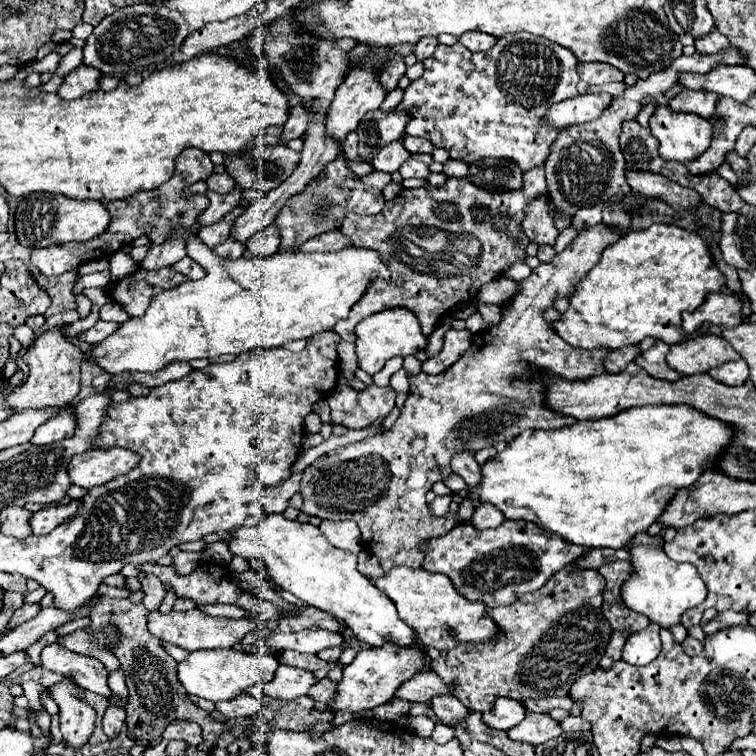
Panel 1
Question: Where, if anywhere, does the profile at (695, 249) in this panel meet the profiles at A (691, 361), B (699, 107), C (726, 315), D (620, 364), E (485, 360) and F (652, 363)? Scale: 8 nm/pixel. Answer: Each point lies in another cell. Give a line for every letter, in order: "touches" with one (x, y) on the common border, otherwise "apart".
A: touches (686, 338)
B: apart
C: touches (693, 311)
D: touches (625, 345)
E: touches (576, 346)
F: touches (664, 342)

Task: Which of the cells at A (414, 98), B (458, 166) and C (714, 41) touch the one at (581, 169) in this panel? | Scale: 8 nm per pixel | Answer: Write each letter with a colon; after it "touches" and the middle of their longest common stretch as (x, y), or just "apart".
A: touches (551, 145)
B: apart
C: touches (714, 52)

